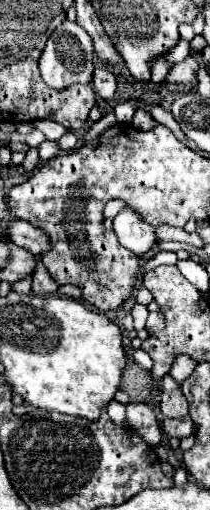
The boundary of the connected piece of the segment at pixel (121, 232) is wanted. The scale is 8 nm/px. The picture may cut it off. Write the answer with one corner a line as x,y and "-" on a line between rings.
125,207
117,213
117,217
113,219
113,229
121,245
131,249
135,255
145,255
157,241
155,229
145,223
131,207

